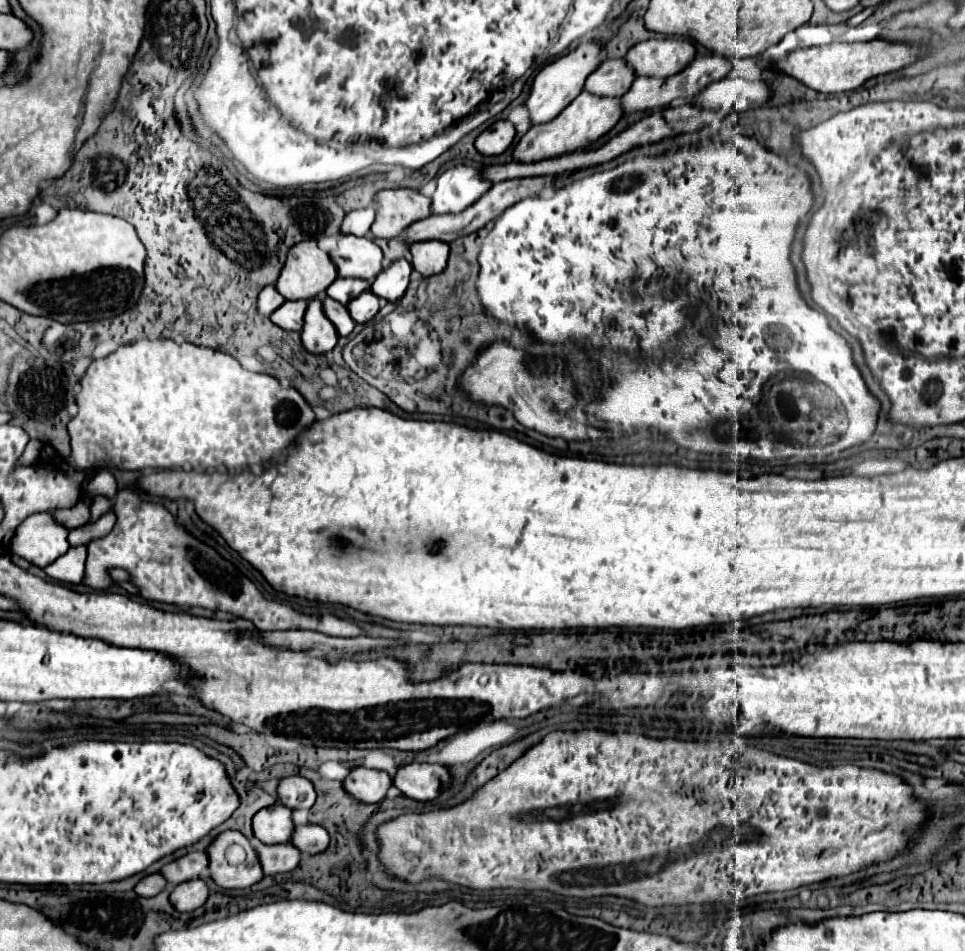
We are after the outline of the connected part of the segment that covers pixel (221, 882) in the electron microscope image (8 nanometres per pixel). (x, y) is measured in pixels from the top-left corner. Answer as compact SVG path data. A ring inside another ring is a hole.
M224 831L220 833L208 847L208 857L210 857L210 871L212 879L216 881L218 887L222 889L246 889L254 883L258 883L264 877L260 859L256 849L252 847L250 839L244 837L240 831ZM230 845L242 845L246 851L246 859L240 865L230 865L224 857L226 849Z

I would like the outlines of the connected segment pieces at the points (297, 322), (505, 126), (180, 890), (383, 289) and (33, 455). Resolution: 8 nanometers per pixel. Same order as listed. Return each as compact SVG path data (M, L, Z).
M286 301L278 311L272 313L272 323L286 331L300 331L304 325L304 311L306 303L304 301Z
M496 121L476 139L476 149L482 155L500 155L514 141L514 125L510 121Z
M192 879L172 889L170 901L178 911L196 911L206 903L208 895L210 895L208 885L202 879Z
M406 259L394 261L388 269L384 269L376 277L376 281L372 285L372 291L378 297L396 303L398 299L404 297L408 285L410 285L410 273L412 273L412 265Z
M32 439L32 441L28 443L24 455L22 455L22 463L24 463L24 465L34 463L34 461L38 459L38 455L40 455L40 449L42 449L42 443L40 443L38 439Z

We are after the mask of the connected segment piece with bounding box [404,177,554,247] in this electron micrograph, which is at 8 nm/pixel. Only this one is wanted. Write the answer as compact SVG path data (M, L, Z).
M524 177L524 179L510 179L510 181L500 181L500 183L494 183L492 189L482 195L482 199L478 199L474 205L470 205L466 211L458 213L458 215L430 215L428 219L422 219L418 223L412 223L406 231L404 231L404 243L410 247L412 243L416 241L428 241L428 239L438 239L438 241L454 241L458 237L464 237L464 235L470 235L478 229L482 229L488 221L496 219L498 215L502 215L502 211L506 211L506 207L512 207L514 203L526 199L526 197L532 197L532 195L538 195L546 185L548 181L552 181L554 177Z

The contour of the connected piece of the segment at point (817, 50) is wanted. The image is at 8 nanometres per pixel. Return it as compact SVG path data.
M880 39L866 41L866 43L828 43L828 45L796 49L784 61L778 61L776 69L780 73L796 77L804 85L820 93L842 93L842 91L858 89L870 77L890 73L910 65L920 53L924 53L924 49L916 49L902 43L888 43Z

